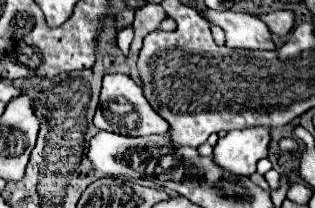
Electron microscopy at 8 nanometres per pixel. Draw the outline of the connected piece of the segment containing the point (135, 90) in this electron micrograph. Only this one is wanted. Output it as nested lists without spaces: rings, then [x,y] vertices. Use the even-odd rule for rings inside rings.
[[[108,74],[108,76],[104,76],[100,106],[98,106],[96,116],[94,116],[94,126],[98,130],[106,130],[106,132],[122,134],[122,136],[150,136],[150,134],[166,134],[168,132],[168,122],[158,112],[154,112],[154,108],[146,100],[142,88],[126,74]]]

